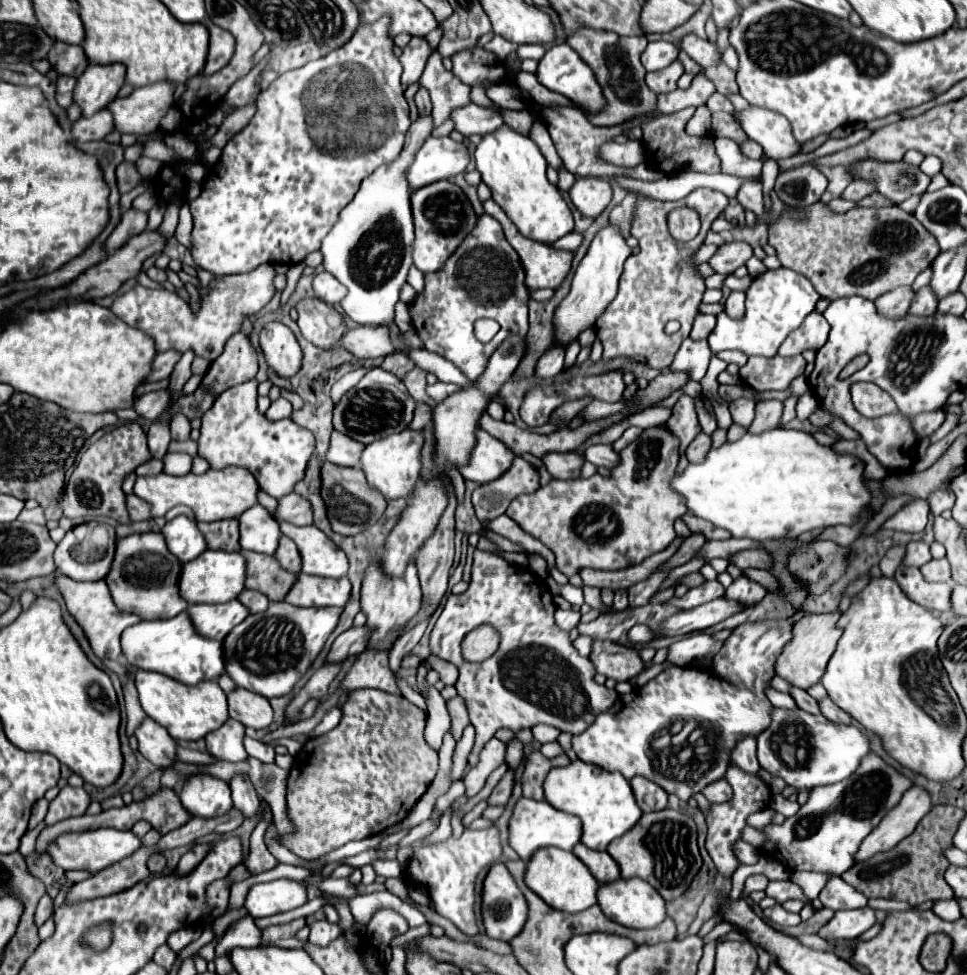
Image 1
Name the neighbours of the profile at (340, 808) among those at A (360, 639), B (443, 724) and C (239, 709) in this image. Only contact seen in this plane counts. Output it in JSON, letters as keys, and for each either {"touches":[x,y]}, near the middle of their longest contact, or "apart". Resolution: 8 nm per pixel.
{"A":"apart","B":{"touches":[425,738]},"C":"apart"}

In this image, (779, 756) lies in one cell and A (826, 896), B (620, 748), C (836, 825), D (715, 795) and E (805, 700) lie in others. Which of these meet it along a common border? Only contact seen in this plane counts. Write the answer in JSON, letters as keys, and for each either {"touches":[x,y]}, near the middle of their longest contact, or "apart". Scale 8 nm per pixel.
{"A":"apart","B":{"touches":[769,724]},"C":{"touches":[842,779]},"D":"apart","E":{"touches":[809,712]}}

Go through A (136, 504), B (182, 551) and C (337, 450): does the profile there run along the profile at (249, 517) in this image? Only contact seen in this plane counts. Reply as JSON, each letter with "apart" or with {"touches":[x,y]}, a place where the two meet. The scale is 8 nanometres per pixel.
{"A":"apart","B":"apart","C":"apart"}

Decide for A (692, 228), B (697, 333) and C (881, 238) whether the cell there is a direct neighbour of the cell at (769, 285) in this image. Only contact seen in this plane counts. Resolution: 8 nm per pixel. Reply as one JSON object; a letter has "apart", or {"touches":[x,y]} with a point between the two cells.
{"A":"apart","B":{"touches":[713,328]},"C":{"touches":[805,277]}}

